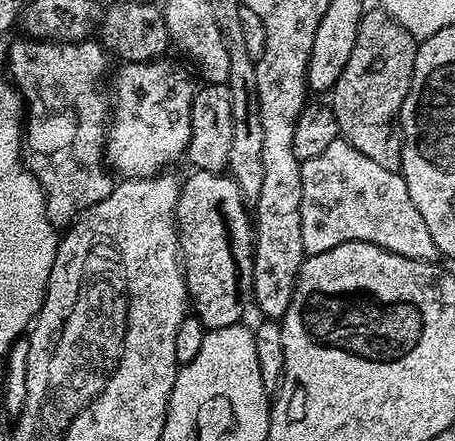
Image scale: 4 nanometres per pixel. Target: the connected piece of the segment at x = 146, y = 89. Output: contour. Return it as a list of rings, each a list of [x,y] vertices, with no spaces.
[[[167,59],[124,63],[115,76],[113,119],[107,129],[105,160],[116,173],[120,172],[120,177],[136,180],[158,176],[187,151],[197,84],[181,65]]]

